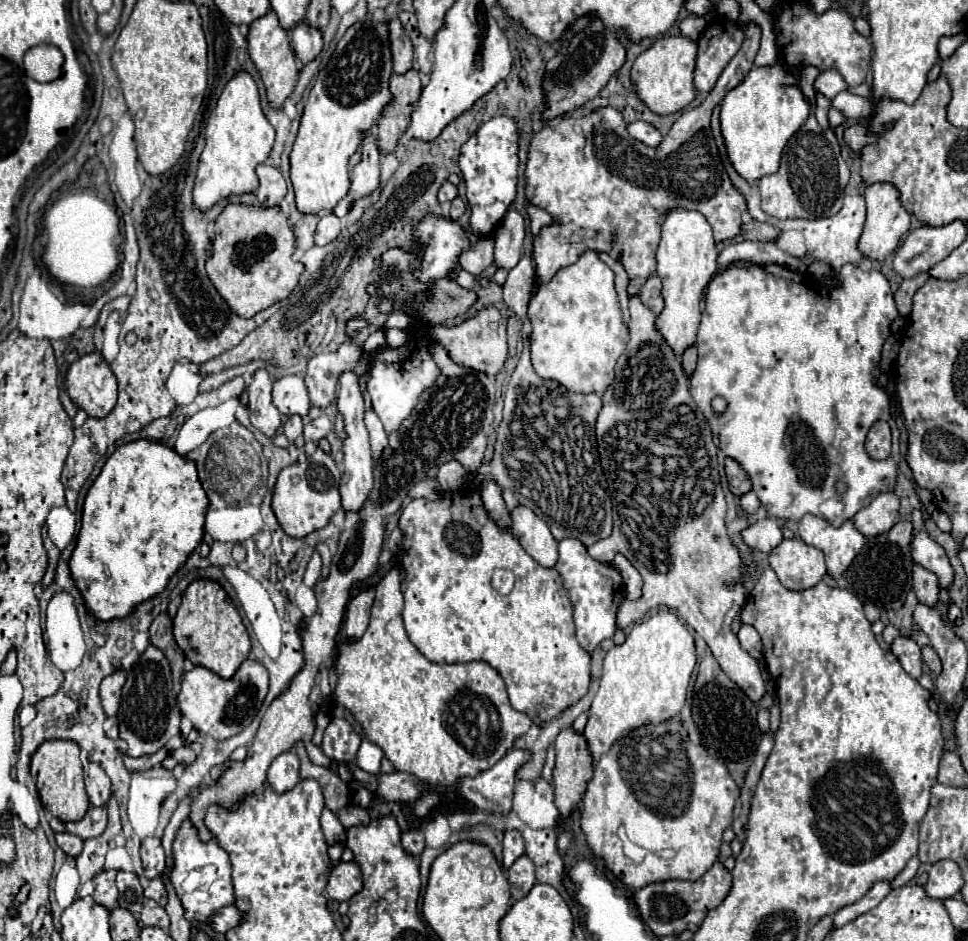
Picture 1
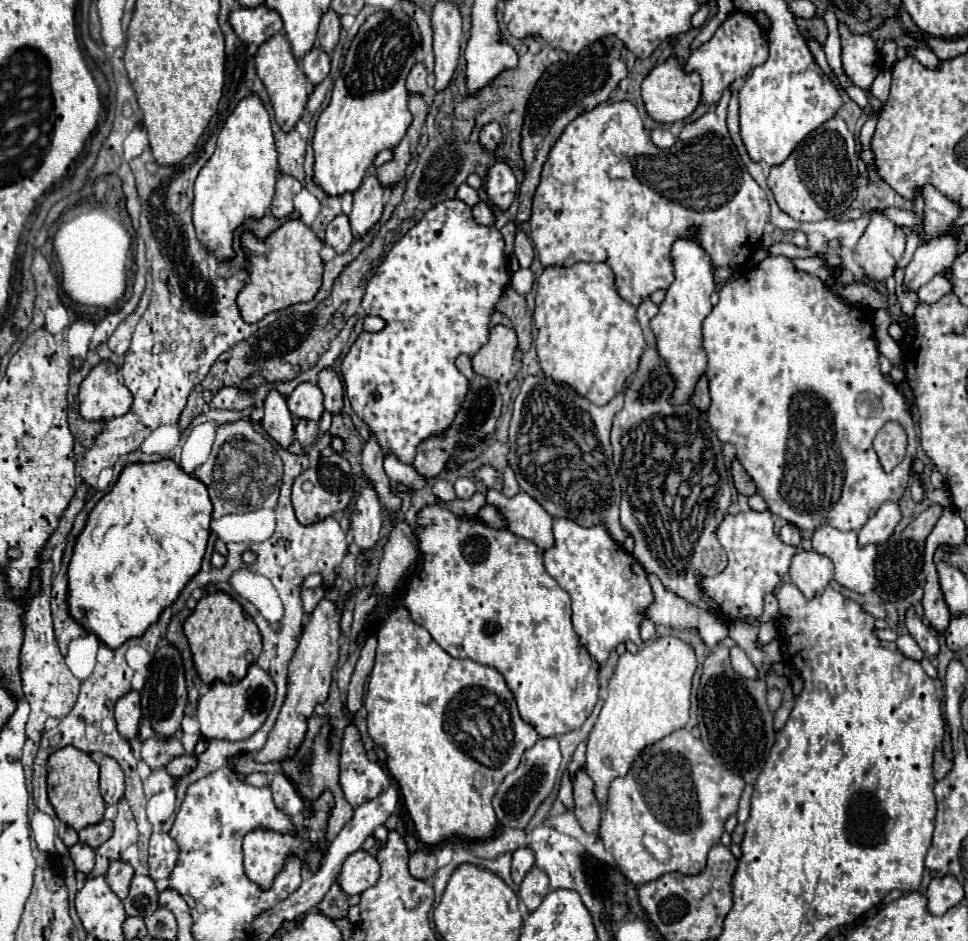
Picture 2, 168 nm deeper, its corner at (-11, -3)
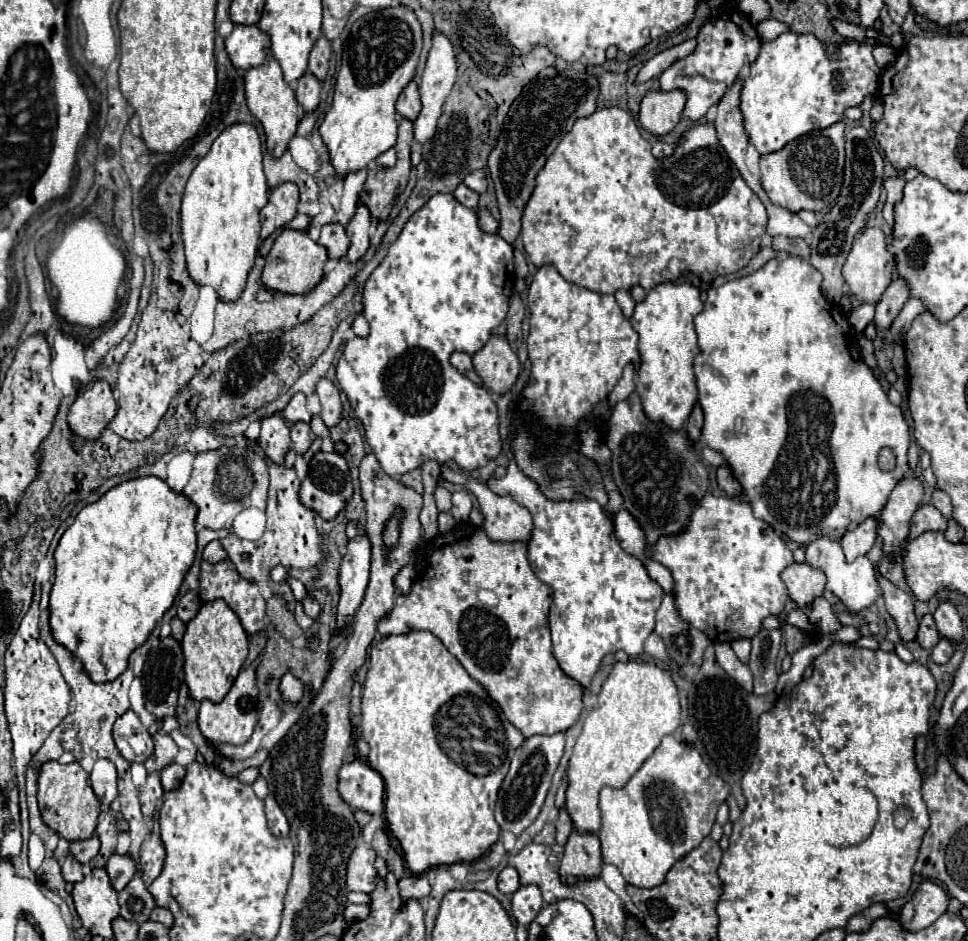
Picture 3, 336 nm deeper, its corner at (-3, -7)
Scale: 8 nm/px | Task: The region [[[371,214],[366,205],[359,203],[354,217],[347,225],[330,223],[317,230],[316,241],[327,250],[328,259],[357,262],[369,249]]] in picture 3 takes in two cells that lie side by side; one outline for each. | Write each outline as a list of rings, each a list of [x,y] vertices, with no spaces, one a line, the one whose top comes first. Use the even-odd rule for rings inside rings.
[[[359,203],[354,217],[349,219],[347,225],[345,225],[345,230],[349,238],[349,248],[345,260],[357,262],[368,251],[370,239],[369,229],[371,228],[370,219],[371,214],[369,208]]]
[[[330,223],[320,227],[317,230],[316,241],[318,241],[327,250],[328,259],[345,259],[348,248],[349,238],[345,230],[345,225],[340,223]]]

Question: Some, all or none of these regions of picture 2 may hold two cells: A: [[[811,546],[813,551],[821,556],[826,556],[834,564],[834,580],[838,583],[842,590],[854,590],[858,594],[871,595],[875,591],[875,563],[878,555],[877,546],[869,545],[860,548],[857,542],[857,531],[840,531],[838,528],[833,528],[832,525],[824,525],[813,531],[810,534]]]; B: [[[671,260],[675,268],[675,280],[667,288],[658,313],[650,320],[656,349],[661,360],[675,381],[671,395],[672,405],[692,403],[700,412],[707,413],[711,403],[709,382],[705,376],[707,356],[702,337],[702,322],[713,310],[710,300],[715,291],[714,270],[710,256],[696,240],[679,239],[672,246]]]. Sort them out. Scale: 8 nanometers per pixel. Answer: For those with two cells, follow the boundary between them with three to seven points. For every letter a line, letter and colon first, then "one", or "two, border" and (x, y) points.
A: one
B: two, border (704, 375), (695, 383), (690, 399), (691, 402)

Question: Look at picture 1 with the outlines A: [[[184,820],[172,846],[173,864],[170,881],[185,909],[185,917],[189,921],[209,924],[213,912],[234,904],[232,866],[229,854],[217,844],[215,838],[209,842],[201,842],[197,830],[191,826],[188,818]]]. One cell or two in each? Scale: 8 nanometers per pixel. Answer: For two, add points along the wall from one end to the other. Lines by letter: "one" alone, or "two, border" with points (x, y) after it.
A: one

